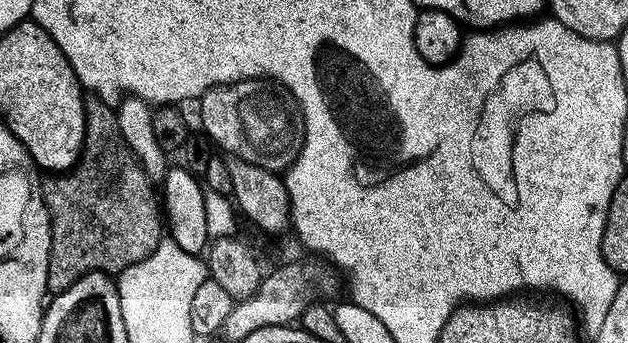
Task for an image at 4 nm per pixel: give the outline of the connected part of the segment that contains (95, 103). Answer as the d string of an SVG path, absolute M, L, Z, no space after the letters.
M90 95L85 102L85 133L83 134L83 142L81 143L81 153L77 159L77 163L72 168L60 173L49 174L44 178L41 184L41 192L39 188L39 196L44 204L49 208L49 273L47 274L46 289L50 293L56 294L67 290L81 276L86 276L89 272L104 272L106 274L120 274L131 265L139 263L143 258L147 258L157 249L158 244L162 243L161 228L163 232L163 208L159 203L158 193L153 193L153 184L149 181L149 176L145 173L142 161L136 156L131 148L127 146L127 142L123 142L123 134L119 130L119 122L117 121L117 113L114 105L109 104L105 100L99 99L98 96Z

